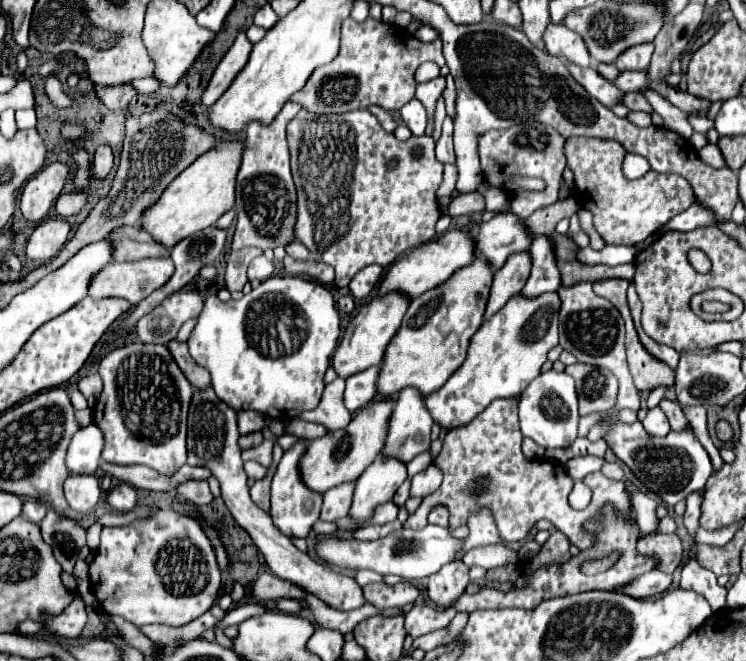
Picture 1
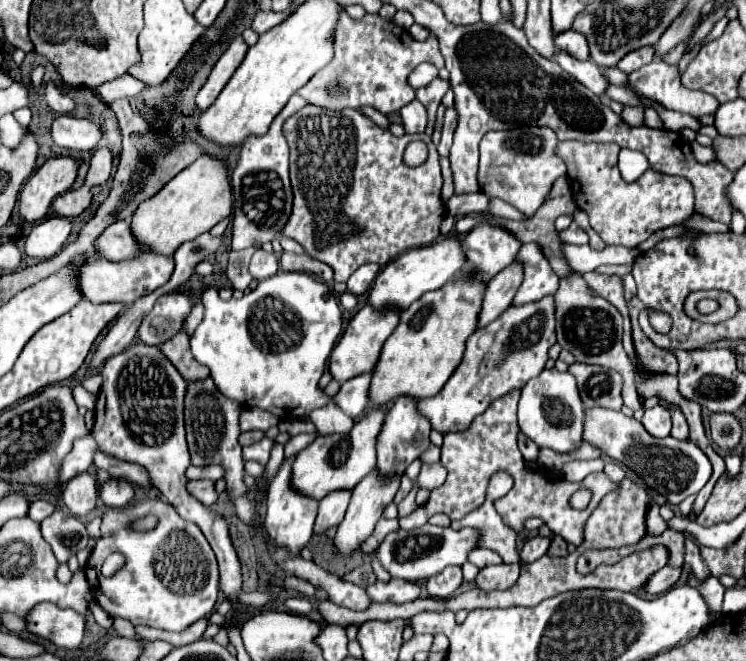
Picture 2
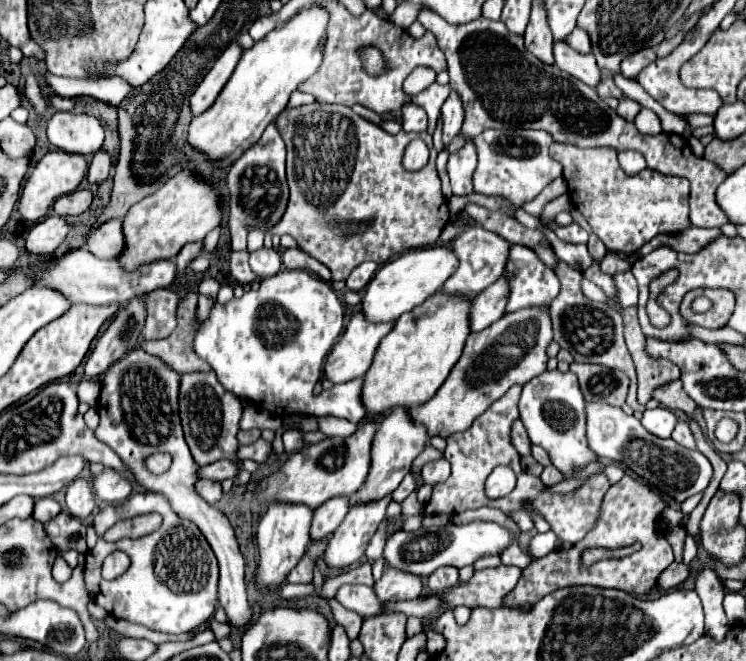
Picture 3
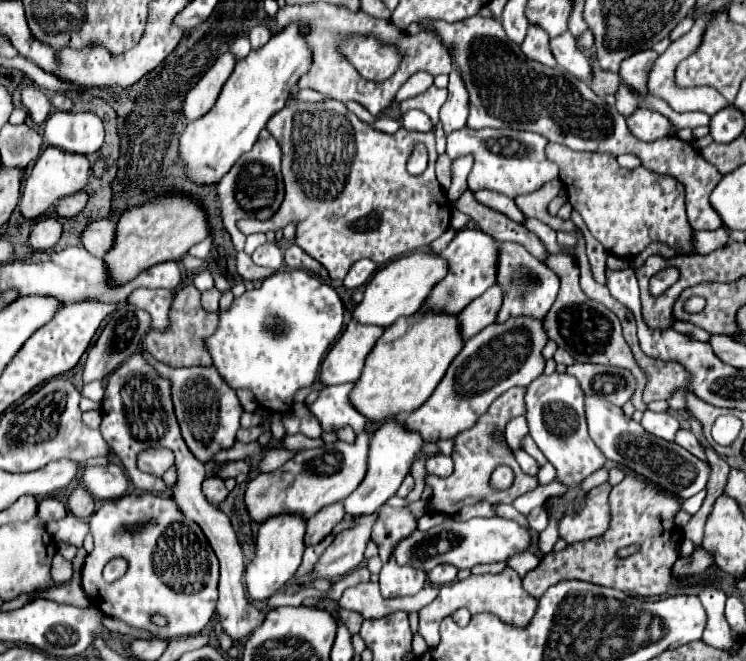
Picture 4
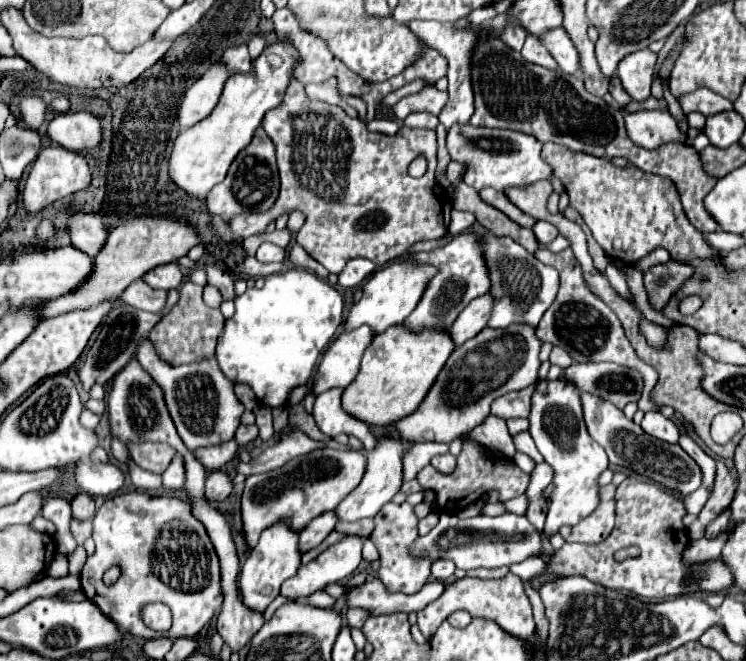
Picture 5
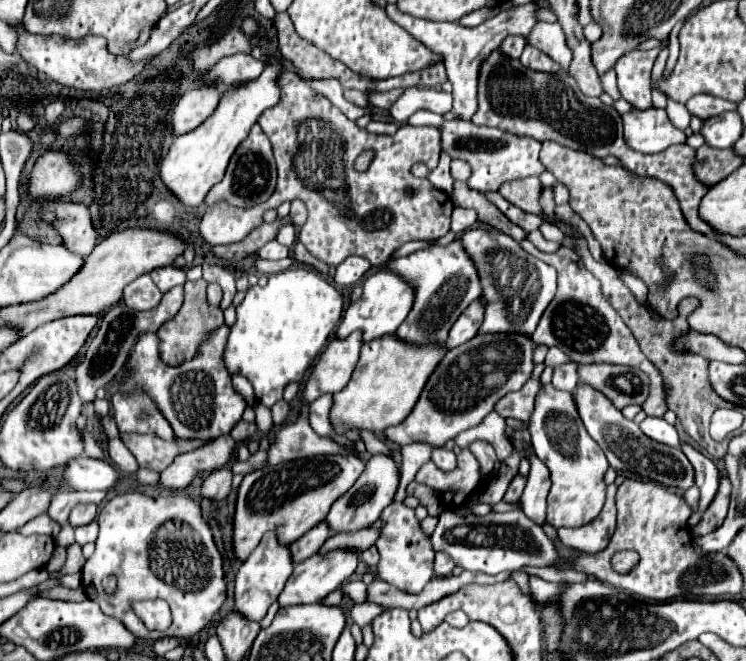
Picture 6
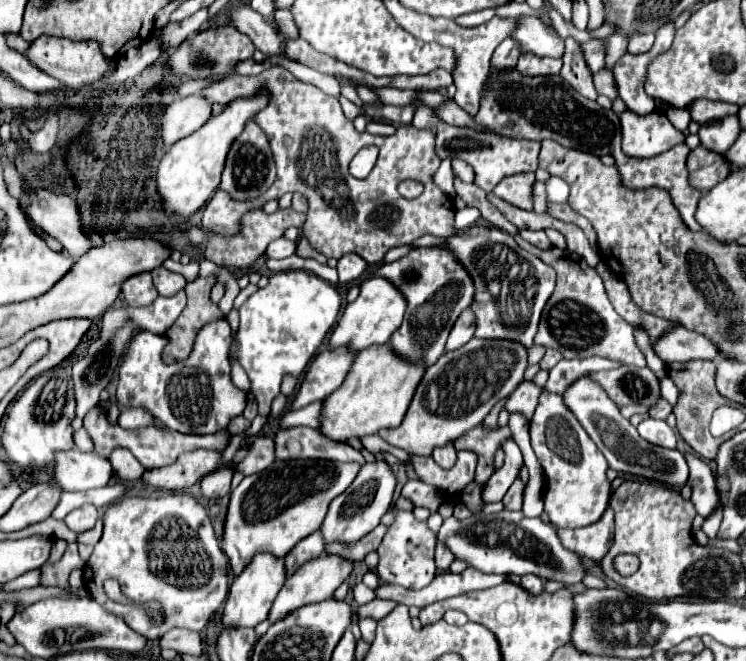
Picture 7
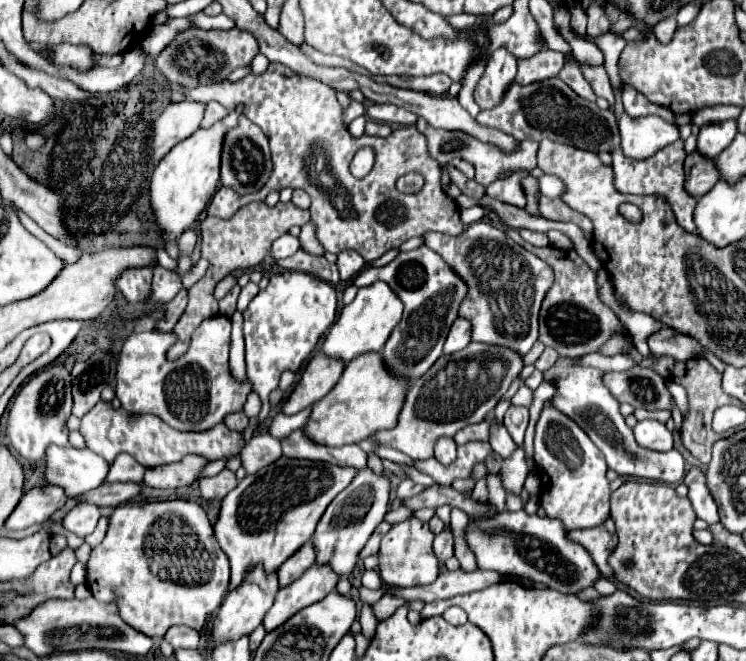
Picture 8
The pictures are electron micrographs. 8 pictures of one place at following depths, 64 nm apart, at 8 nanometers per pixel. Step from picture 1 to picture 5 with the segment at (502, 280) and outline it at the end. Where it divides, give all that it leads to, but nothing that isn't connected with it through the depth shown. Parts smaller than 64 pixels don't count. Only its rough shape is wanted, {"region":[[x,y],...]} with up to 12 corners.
{"region":[[474,298],[450,328],[460,346],[486,328],[496,298]]}

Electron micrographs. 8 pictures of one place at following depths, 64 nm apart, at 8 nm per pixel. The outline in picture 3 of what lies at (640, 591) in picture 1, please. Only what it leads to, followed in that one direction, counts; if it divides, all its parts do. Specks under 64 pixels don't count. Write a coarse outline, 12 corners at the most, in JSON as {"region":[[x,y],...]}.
{"region":[[676,564],[658,576],[656,590],[678,586],[686,580],[690,566]]}

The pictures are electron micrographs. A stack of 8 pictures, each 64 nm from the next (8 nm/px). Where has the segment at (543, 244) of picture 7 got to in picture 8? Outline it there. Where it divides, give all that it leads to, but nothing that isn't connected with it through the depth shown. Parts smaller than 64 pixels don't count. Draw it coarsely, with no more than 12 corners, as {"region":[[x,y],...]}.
{"region":[[520,230],[520,236],[532,246],[548,246],[548,236],[532,230]]}

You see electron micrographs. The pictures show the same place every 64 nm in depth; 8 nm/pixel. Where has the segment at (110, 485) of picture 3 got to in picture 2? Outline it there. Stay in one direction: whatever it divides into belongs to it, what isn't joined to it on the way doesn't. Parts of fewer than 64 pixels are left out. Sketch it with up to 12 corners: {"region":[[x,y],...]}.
{"region":[[110,478],[100,486],[100,498],[110,508],[126,508],[134,488]]}

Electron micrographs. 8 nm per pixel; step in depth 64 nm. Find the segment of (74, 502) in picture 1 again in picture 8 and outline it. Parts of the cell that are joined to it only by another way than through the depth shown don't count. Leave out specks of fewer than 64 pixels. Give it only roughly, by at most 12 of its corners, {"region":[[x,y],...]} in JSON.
{"region":[[78,504],[62,524],[84,538],[96,528],[98,506]]}

